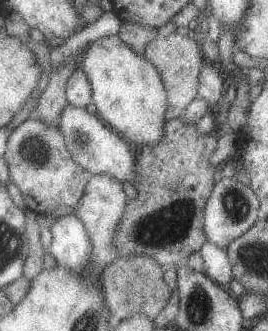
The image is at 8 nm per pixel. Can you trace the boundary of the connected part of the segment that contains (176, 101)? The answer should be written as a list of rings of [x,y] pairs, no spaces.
[[[174,32],[172,35],[161,35],[153,44],[149,44],[147,50],[147,58],[154,62],[161,70],[169,96],[171,96],[171,108],[167,112],[167,120],[171,121],[179,116],[184,115],[189,106],[197,96],[197,88],[199,88],[199,70],[202,70],[203,56],[199,50],[199,44],[189,38],[189,35],[183,36],[179,32]]]

